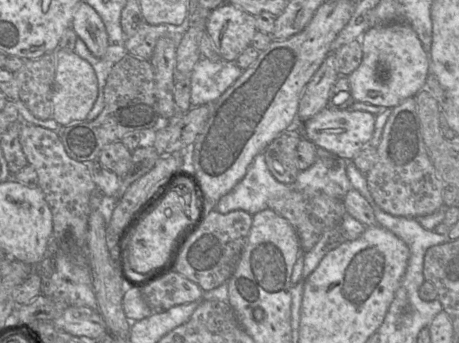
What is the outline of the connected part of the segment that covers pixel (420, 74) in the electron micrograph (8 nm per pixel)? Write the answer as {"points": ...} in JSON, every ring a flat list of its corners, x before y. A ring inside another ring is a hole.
{"points":[[394,22,369,28,360,38,363,51,359,67,348,75,357,102,394,108,404,99,416,96,425,87,430,58,414,29,407,22]]}

